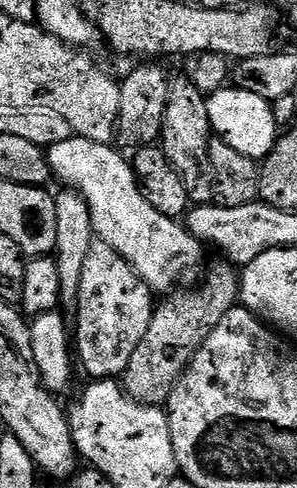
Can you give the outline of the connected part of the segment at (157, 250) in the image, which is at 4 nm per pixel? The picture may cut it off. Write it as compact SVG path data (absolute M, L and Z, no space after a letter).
M74 137L51 145L47 154L54 176L87 201L94 236L122 255L154 293L172 292L180 284L177 282L184 277L185 270L193 271L200 265L202 243L189 232L188 226L159 213L159 209L143 197L130 160L116 146Z

